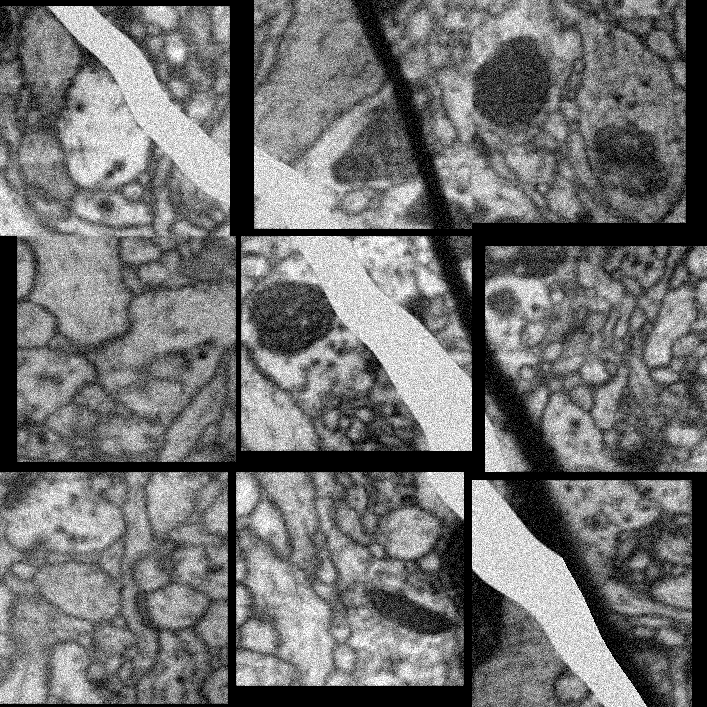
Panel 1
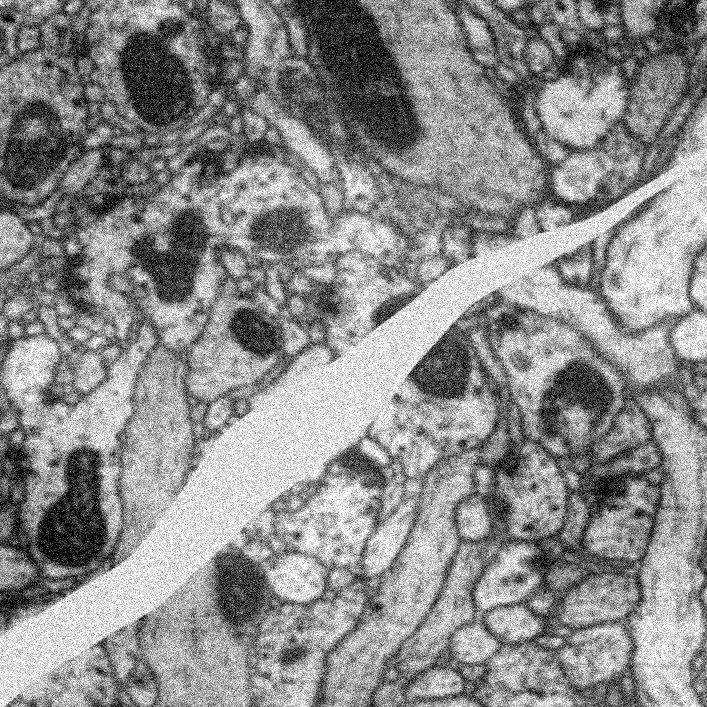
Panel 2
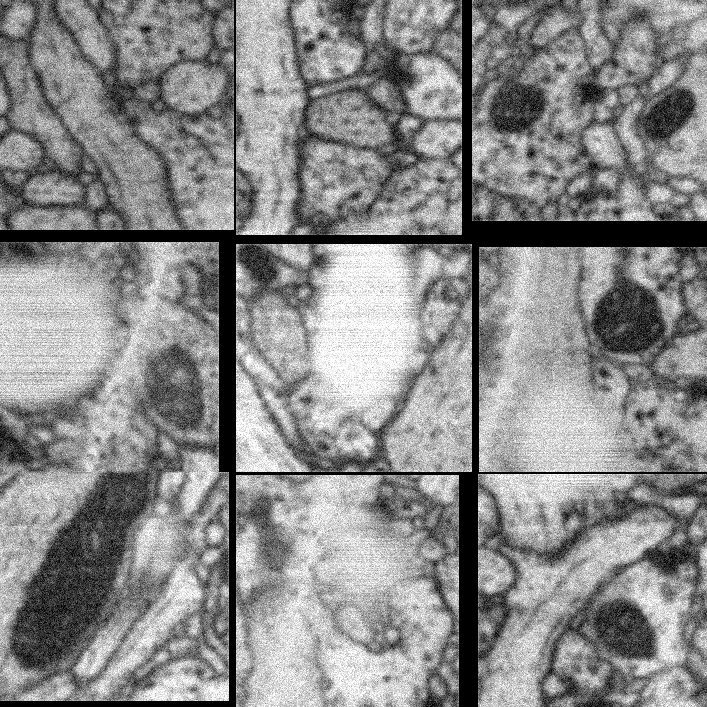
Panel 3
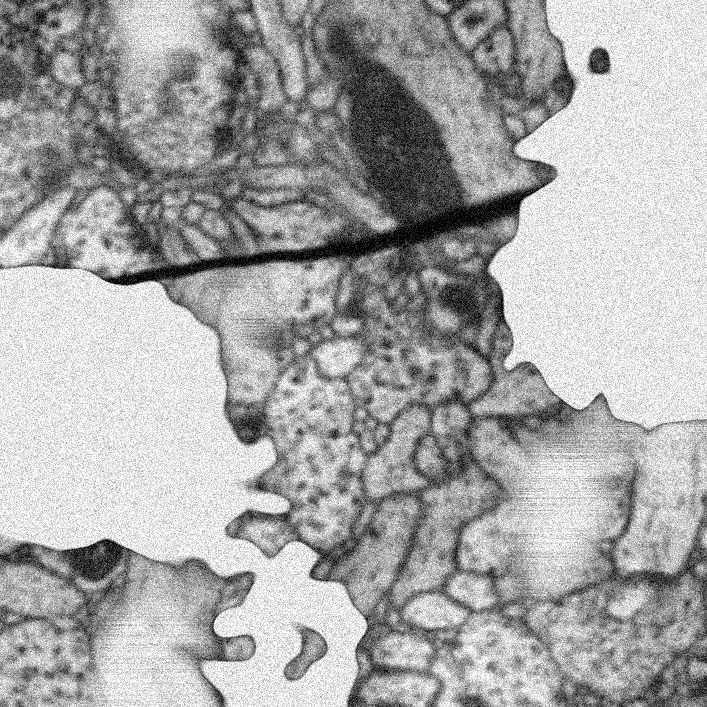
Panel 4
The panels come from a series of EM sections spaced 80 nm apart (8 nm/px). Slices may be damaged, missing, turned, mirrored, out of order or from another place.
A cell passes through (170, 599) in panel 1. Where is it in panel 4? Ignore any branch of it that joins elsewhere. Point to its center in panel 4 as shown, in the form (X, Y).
(477, 593)

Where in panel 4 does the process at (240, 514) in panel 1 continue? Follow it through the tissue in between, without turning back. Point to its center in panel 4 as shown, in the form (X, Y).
(429, 462)

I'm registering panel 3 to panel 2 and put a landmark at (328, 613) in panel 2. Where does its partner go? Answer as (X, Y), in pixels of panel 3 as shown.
(155, 120)

